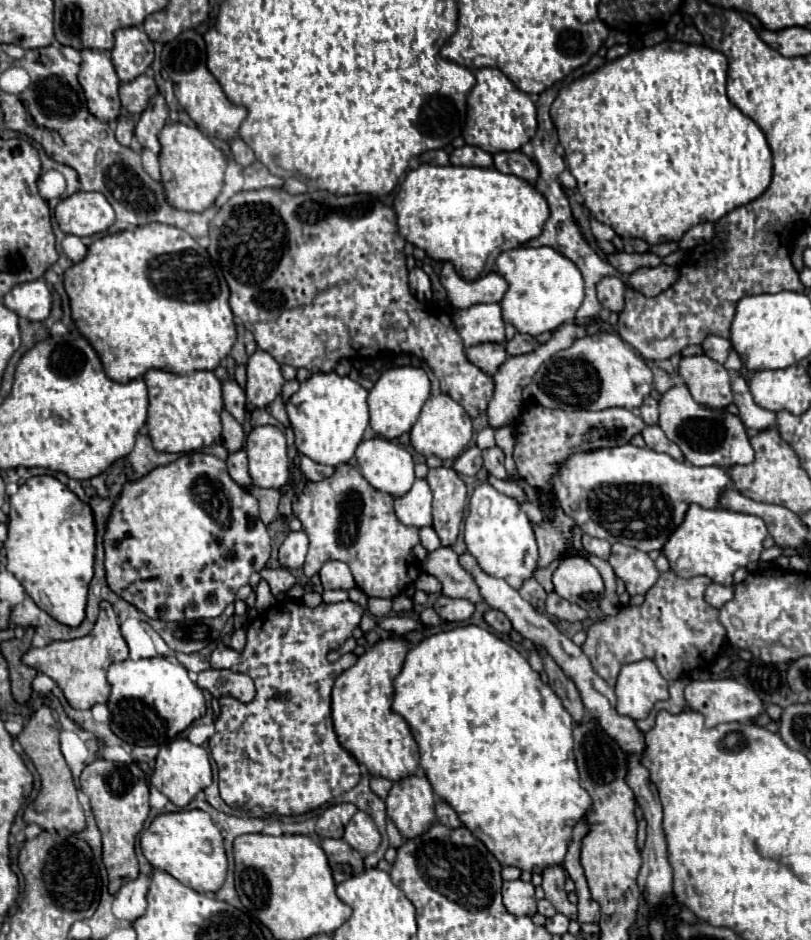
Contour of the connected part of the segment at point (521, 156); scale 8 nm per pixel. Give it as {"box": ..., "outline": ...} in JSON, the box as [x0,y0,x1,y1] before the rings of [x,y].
{"box":[493,151,539,183],"outline":[[[521,151],[497,153],[493,159],[495,159],[495,169],[505,171],[505,173],[513,173],[513,175],[521,175],[523,179],[529,179],[529,183],[535,183],[539,177],[537,163]]]}

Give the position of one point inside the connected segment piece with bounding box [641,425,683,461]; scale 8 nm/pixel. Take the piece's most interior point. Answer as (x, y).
(655, 438)

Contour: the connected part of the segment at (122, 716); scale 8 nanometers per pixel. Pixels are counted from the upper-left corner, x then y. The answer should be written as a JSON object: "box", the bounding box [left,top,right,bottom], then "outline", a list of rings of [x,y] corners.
{"box":[107,657,207,745],"outline":[[[169,657],[113,663],[107,671],[111,685],[111,731],[133,745],[169,745],[181,731],[207,711],[203,691],[189,679],[187,669]]]}

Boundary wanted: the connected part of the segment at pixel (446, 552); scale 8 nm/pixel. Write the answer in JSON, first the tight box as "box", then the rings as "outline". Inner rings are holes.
{"box":[423,547,483,603],"outline":[[[439,547],[423,559],[423,571],[435,575],[443,585],[443,595],[463,597],[473,603],[481,603],[483,597],[475,579],[461,567],[459,557],[451,547]]]}

